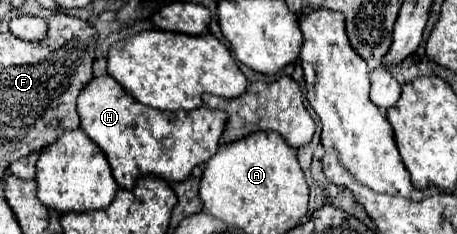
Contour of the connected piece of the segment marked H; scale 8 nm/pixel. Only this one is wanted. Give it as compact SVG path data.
M106 76L94 78L78 96L80 128L106 154L114 180L120 188L132 190L142 176L160 176L168 182L186 180L194 166L206 164L216 152L226 126L226 112L200 106L184 112L162 112L132 100L122 86Z

